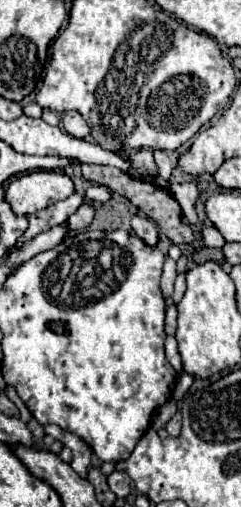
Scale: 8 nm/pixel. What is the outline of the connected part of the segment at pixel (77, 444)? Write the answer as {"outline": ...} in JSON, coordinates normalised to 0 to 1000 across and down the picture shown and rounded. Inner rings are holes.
{"outline":[[[191,838],[183,850],[191,850],[199,858],[216,858],[224,866],[257,870],[274,882],[299,886],[307,909],[299,909],[290,917],[299,917],[299,925],[307,925],[332,941],[357,941],[357,929],[365,929],[365,917],[373,917],[373,901],[382,901],[373,878],[357,878],[324,858],[290,854],[290,850],[266,850],[266,846],[241,842],[241,838]]]}

